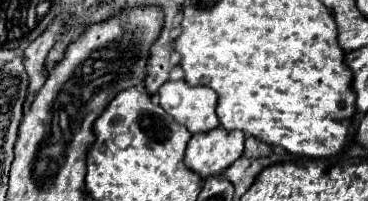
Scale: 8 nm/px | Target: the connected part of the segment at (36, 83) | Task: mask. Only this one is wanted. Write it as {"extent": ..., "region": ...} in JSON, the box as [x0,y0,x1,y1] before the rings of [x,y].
{"extent":[23,18,63,110],"region":[[[55,18],[53,24],[45,30],[45,34],[39,36],[35,42],[31,42],[23,50],[23,66],[25,66],[27,76],[29,76],[29,94],[27,94],[27,100],[25,100],[25,110],[31,106],[33,96],[45,84],[45,74],[43,74],[45,58],[47,58],[47,52],[51,50],[51,46],[55,44],[55,38],[61,32],[61,26],[63,26],[63,20]]]}

